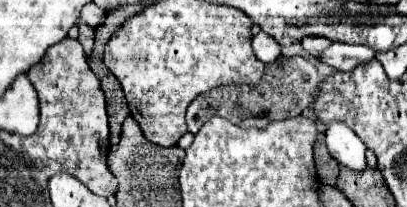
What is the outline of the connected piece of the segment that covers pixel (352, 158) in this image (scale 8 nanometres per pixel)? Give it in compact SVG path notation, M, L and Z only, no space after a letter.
M335 121L327 127L327 147L329 153L347 169L353 171L363 171L367 169L367 147L365 143L351 131L347 125Z

